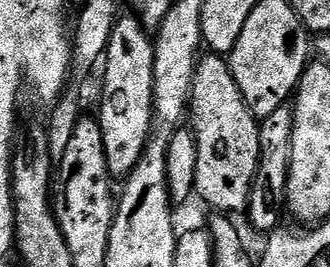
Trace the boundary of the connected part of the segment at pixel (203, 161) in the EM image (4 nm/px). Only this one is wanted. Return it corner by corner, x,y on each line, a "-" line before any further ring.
208,53
197,62
190,100
190,129
198,141
195,194
201,195
213,212
247,212
260,160
260,124
246,105
227,58

